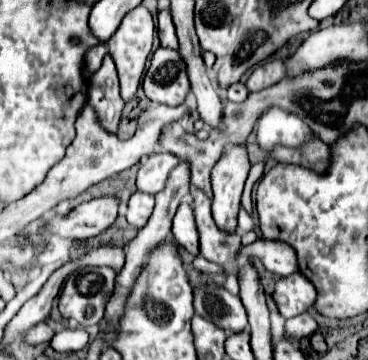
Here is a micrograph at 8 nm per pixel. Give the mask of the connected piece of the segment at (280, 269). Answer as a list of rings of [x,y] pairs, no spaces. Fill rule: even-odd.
[[[258,238],[256,242],[252,242],[246,246],[241,245],[237,257],[237,266],[242,268],[246,257],[260,258],[262,264],[278,274],[278,276],[290,276],[292,272],[298,272],[298,260],[296,260],[296,252],[290,244],[282,242],[282,240],[266,240],[266,238]]]

